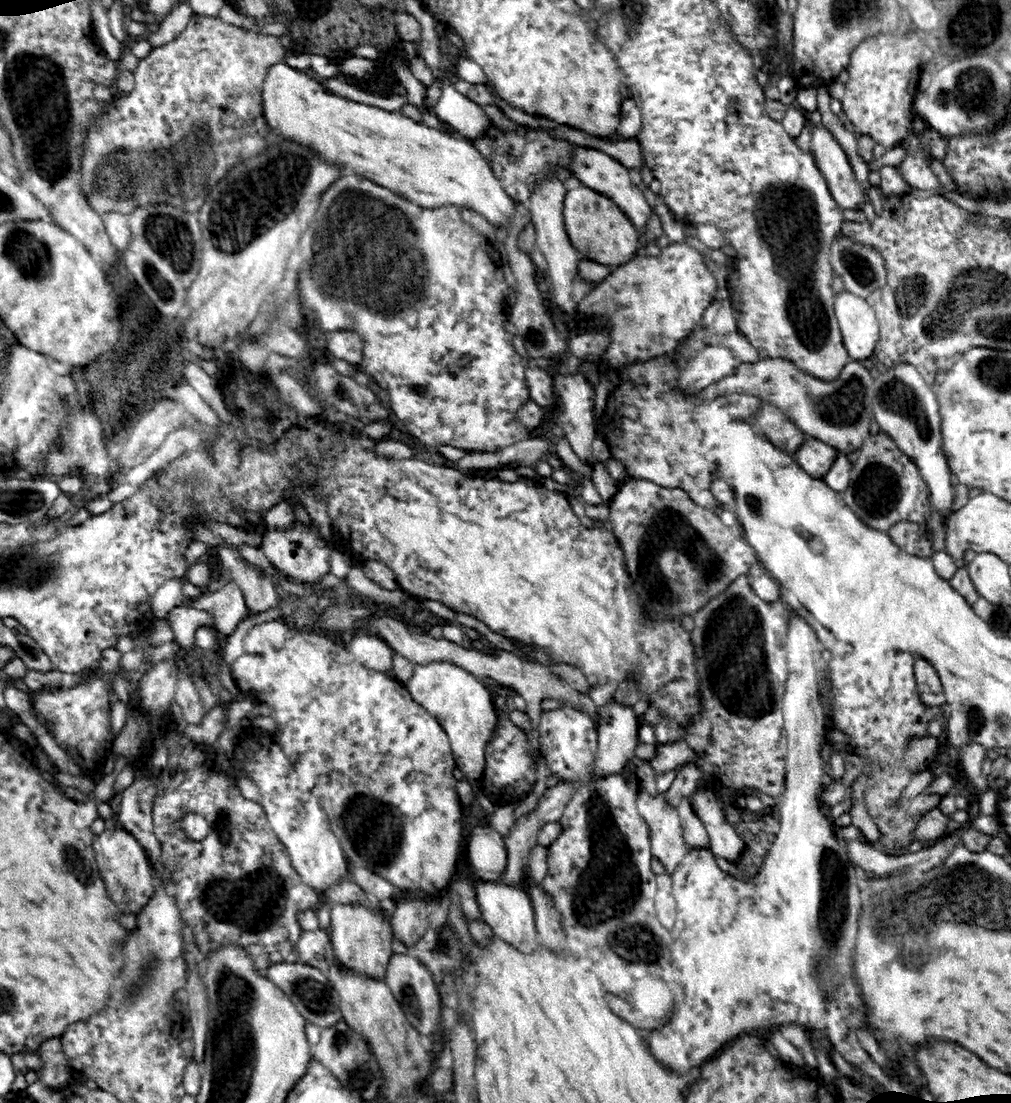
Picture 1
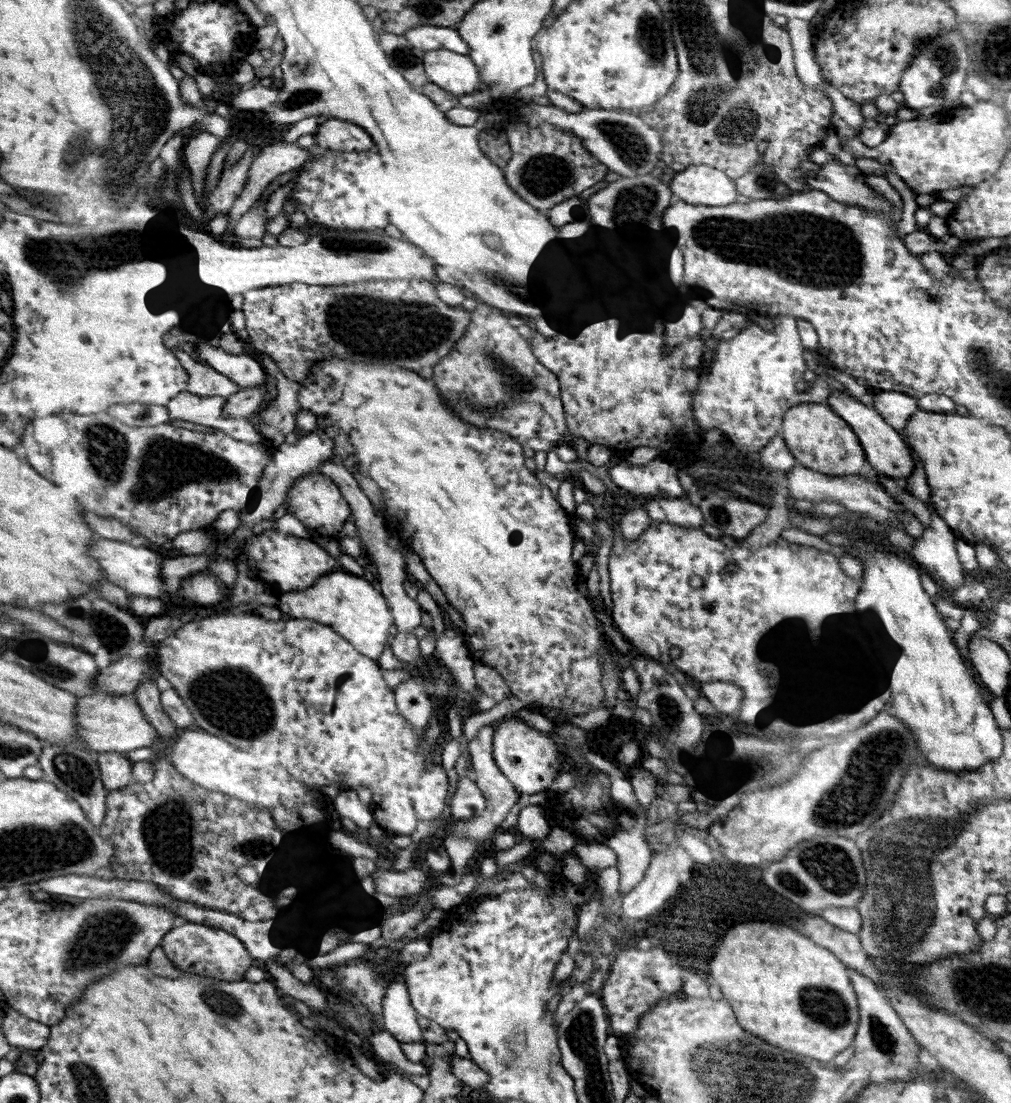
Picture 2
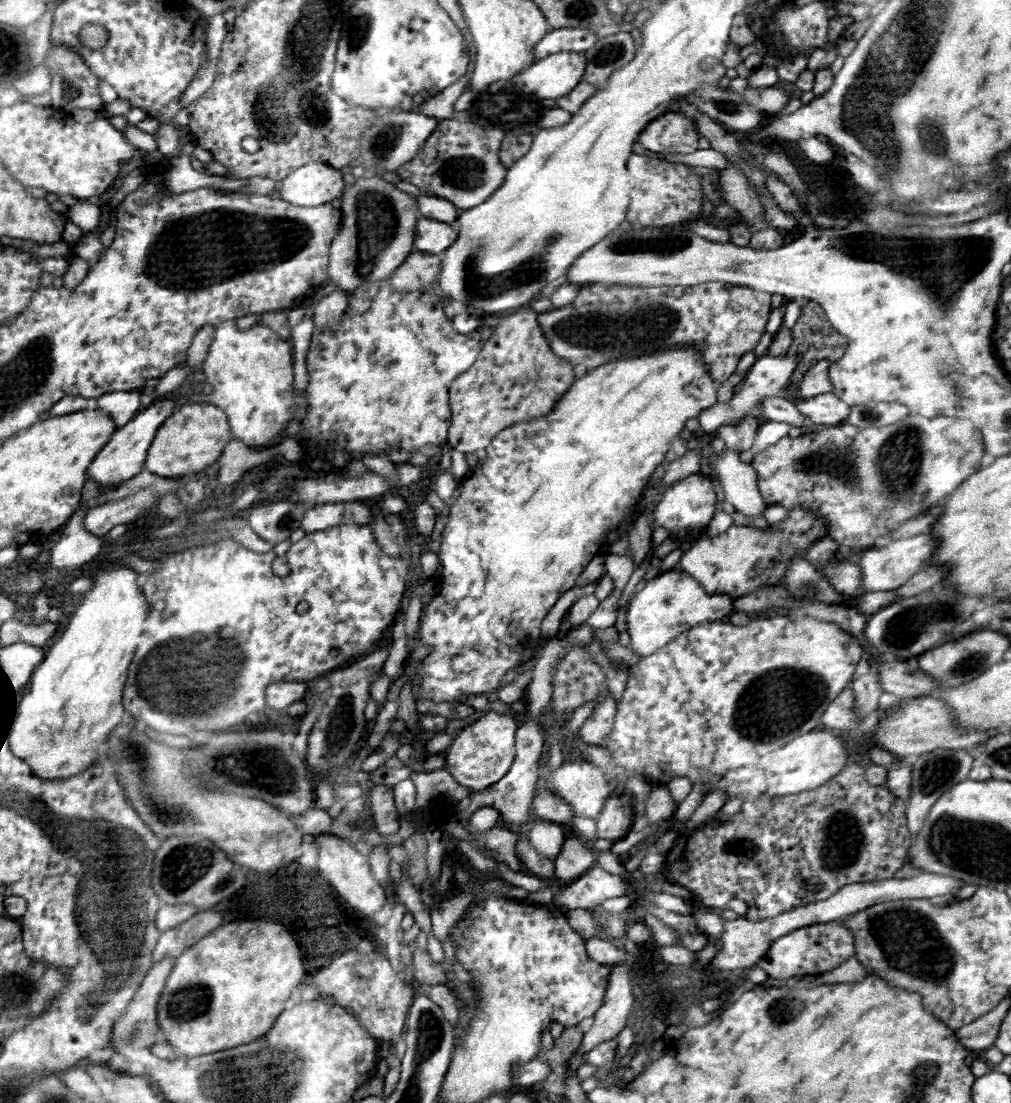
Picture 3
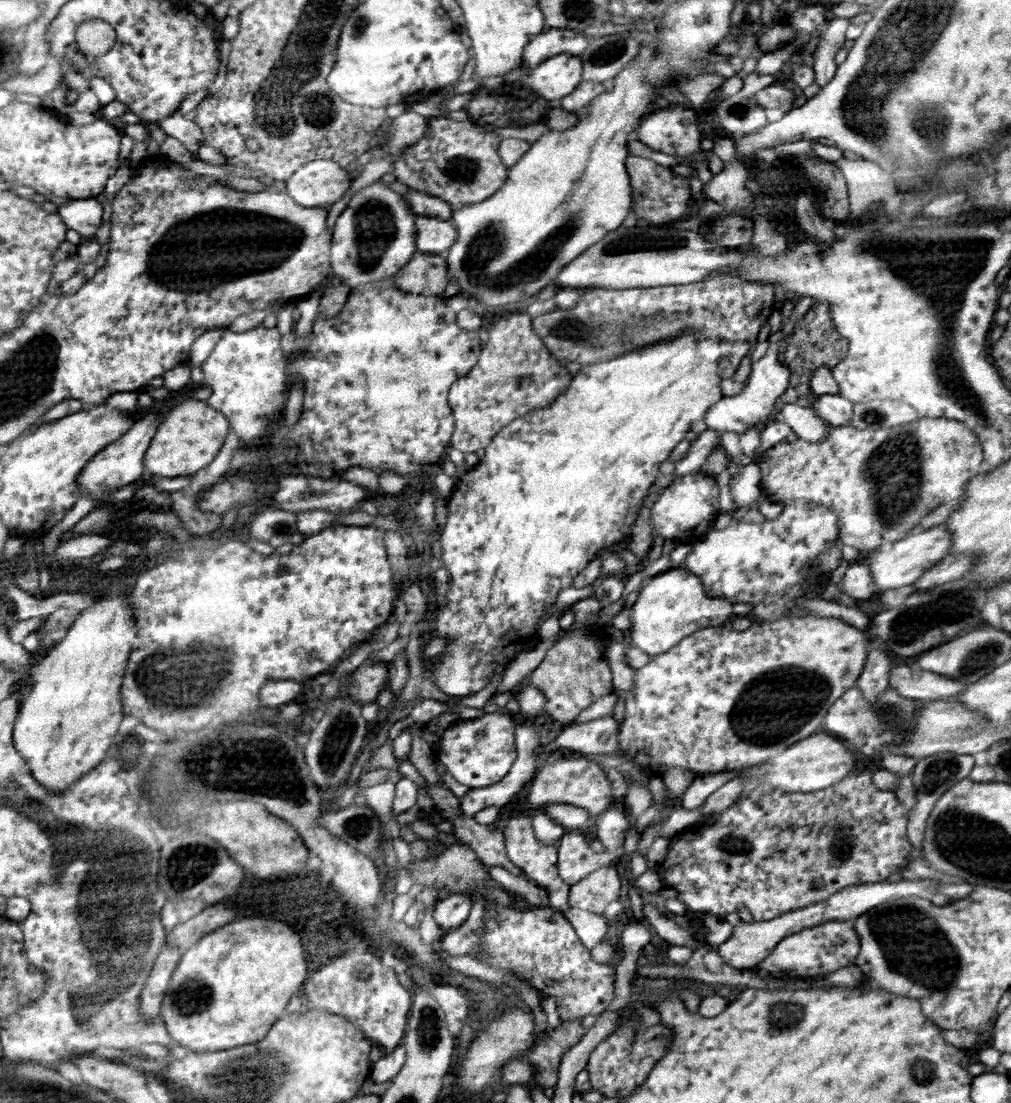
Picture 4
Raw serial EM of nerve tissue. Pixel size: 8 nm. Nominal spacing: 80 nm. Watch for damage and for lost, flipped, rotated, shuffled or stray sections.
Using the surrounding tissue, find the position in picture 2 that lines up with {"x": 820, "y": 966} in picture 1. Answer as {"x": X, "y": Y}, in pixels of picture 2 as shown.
{"x": 72, "y": 262}

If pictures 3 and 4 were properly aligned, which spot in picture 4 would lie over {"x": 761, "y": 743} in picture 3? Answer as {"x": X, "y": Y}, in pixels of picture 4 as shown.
{"x": 761, "y": 743}

